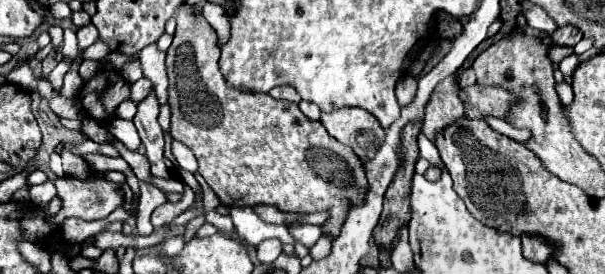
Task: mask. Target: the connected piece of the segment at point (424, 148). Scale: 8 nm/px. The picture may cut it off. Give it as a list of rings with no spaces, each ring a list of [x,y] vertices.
[[[419,132],[419,136],[417,136],[417,144],[419,144],[419,154],[421,154],[423,158],[427,158],[427,160],[429,160],[431,164],[435,164],[435,166],[441,164],[441,158],[439,158],[439,154],[437,154],[437,148],[433,146],[433,142],[431,142],[429,138],[425,138],[423,132]]]

